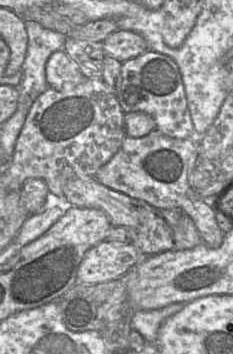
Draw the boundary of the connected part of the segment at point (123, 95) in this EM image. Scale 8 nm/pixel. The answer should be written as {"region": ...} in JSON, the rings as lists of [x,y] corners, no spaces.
{"region":[[[147,50],[122,63],[121,86],[116,93],[123,112],[145,112],[153,117],[159,132],[173,138],[196,137],[179,67],[170,56]]]}

